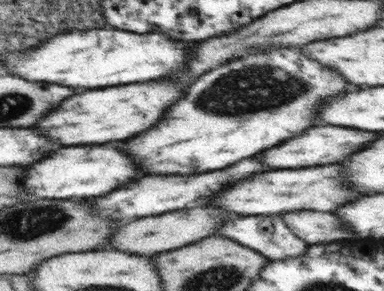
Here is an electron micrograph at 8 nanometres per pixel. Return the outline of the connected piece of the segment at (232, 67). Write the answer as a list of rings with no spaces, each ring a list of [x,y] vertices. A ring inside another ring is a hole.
[[[301,45],[250,51],[242,57],[230,59],[217,69],[210,69],[188,84],[186,95],[183,94],[177,103],[172,103],[167,108],[167,113],[159,119],[155,127],[123,141],[123,147],[145,175],[193,175],[217,171],[241,159],[253,157],[267,147],[275,147],[313,127],[313,113],[327,97],[341,95],[353,89],[365,87],[353,87],[330,67],[309,59],[302,52]]]

